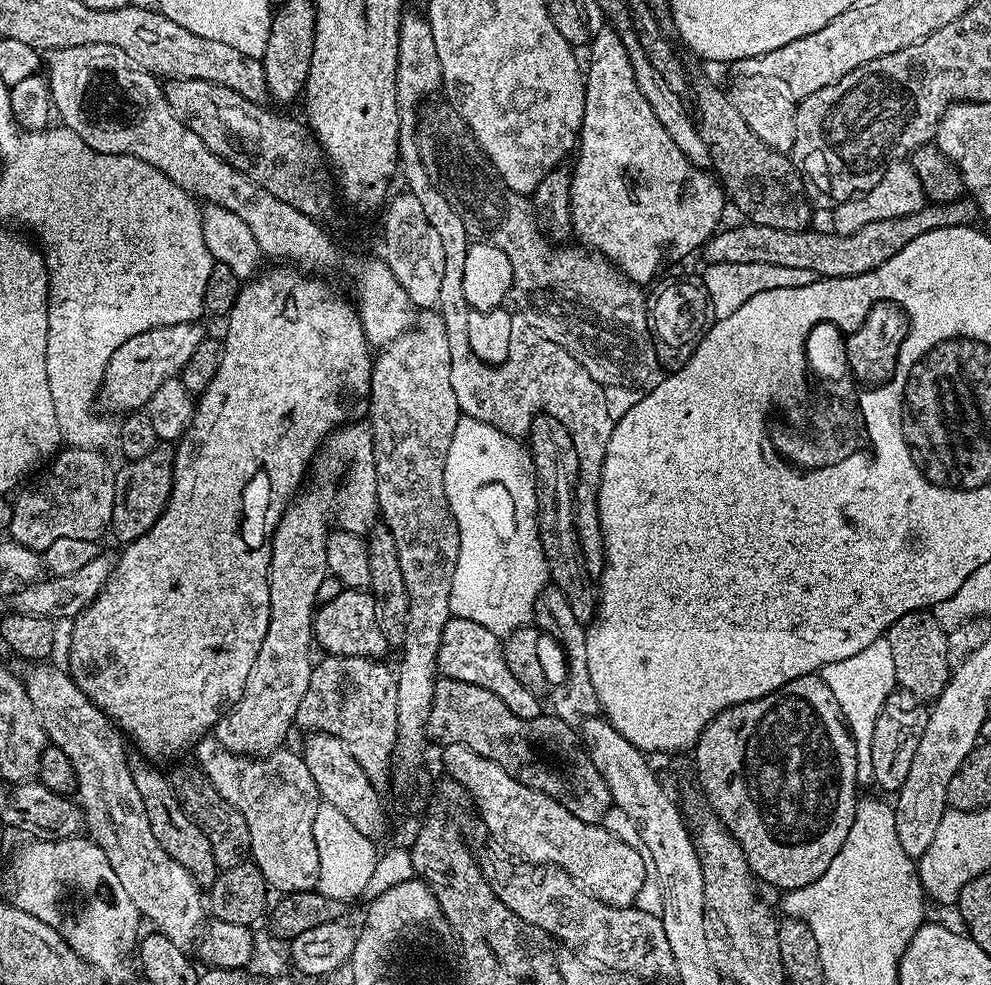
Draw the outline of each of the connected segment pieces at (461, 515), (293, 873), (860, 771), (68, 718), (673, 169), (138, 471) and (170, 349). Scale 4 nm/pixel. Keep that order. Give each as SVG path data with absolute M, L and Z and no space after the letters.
M461 415L444 471L446 498L460 534L450 610L452 616L478 622L501 638L532 620L538 594L550 584L536 520L536 482L532 460L516 438L493 424Z
M212 738L201 739L194 748L197 762L204 767L203 775L218 790L218 794L225 796L240 811L242 818L246 818L246 826L250 826L251 863L259 866L260 873L264 875L265 884L275 891L277 888L280 894L315 889L318 884L321 861L312 829L314 816L322 803L320 791L310 774L310 766L306 766L303 755L299 751L284 751L277 750L269 756L249 758L218 746L217 741Z
M881 638L870 642L866 650L854 654L854 658L842 658L842 662L830 662L818 673L820 679L830 686L830 694L834 694L834 702L844 715L848 733L856 747L856 786L857 789L873 787L874 762L872 761L872 743L874 742L874 722L878 722L878 714L882 714L882 706L890 694L897 691L894 674L894 657L890 654L890 642Z
M36 662L31 665L28 677L22 683L28 692L30 702L34 702L34 710L38 710L38 718L46 730L51 744L58 746L66 758L74 766L76 775L76 792L78 803L84 809L84 819L92 843L99 846L106 854L110 866L114 866L114 874L118 874L118 882L130 894L130 902L140 911L145 921L152 923L155 931L166 934L170 942L179 948L187 949L192 939L197 939L196 931L205 923L206 900L200 897L201 885L188 873L182 865L174 862L162 846L158 846L158 838L154 838L154 830L150 826L150 818L146 818L146 806L142 802L141 785L132 777L132 768L128 765L128 752L124 749L125 737L119 728L108 719L104 711L72 681L63 667L55 668L52 662Z
M605 26L600 33L593 35L590 40L590 49L592 48L592 65L587 65L586 79L584 82L584 117L582 118L582 126L578 137L578 151L576 156L576 168L571 169L572 181L570 182L570 206L572 207L572 226L571 231L576 232L576 236L581 245L585 249L591 250L593 253L599 254L609 264L615 266L627 279L633 284L644 286L647 280L652 280L660 272L663 264L668 264L671 260L680 260L683 256L688 256L692 251L703 249L705 242L711 236L715 236L721 227L720 219L724 216L724 204L726 208L726 197L723 187L715 175L711 171L703 172L703 167L697 166L693 161L686 158L686 154L682 154L682 150L678 150L678 146L674 146L674 138L670 138L670 134L666 134L662 122L658 122L658 114L654 114L654 110L650 106L650 102L646 102L646 98L642 98L642 90L638 90L638 82L634 70L630 66L630 58L626 46L622 42L622 38L611 27Z
M160 442L157 443L156 448L154 450L150 450L150 454L146 454L142 458L138 458L137 460L129 460L123 466L124 469L119 469L116 472L116 485L114 486L114 510L112 511L112 523L110 525L111 531L114 533L116 531L116 536L120 539L119 543L121 545L129 544L131 540L137 540L138 538L142 538L142 534L146 534L146 530L150 530L150 526L154 526L154 522L158 522L158 518L162 513L164 513L165 506L168 505L168 499L170 498L170 494L172 493L172 483L174 482L174 462L176 461L176 449L173 447L171 443L168 442Z
M203 323L175 324L174 326L158 326L150 330L142 330L142 334L134 334L134 338L126 338L114 354L110 354L110 362L104 371L98 404L103 411L127 414L143 409L150 402L154 390L162 386L162 382L179 377L181 370L190 362L194 350L206 338Z

